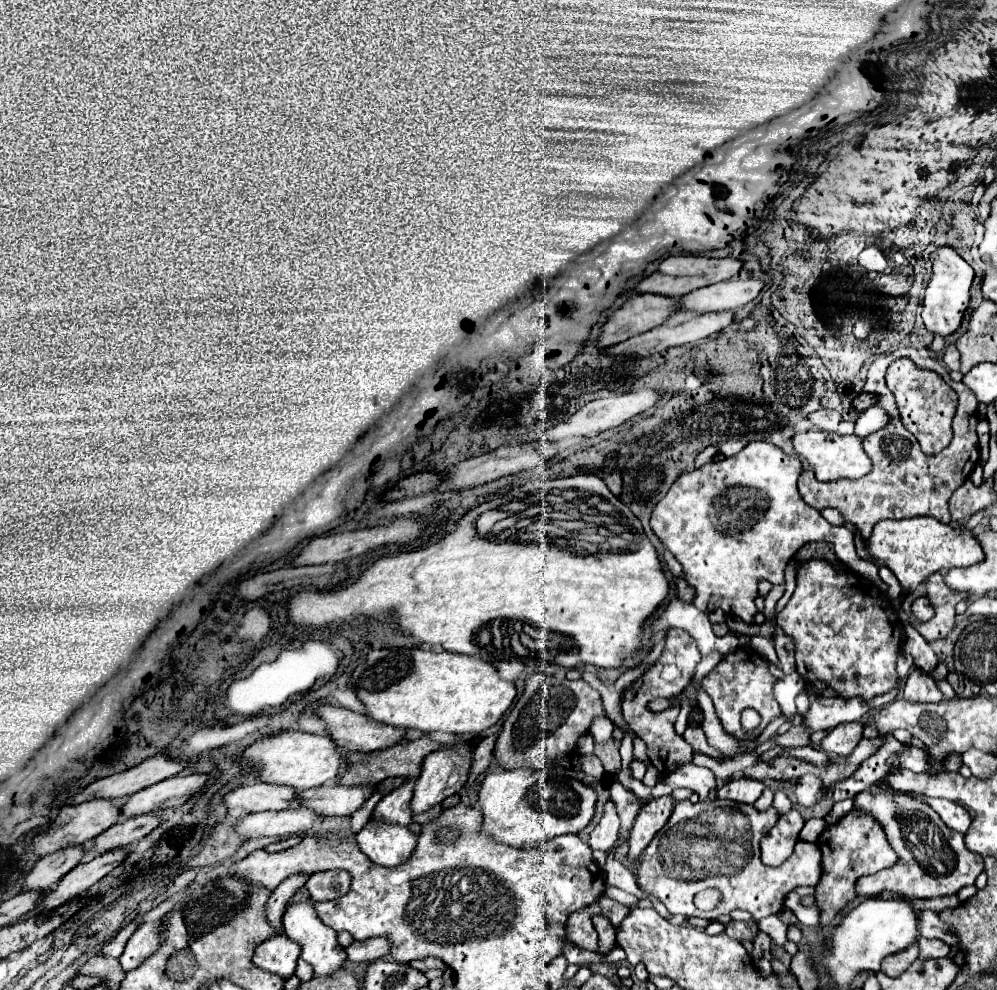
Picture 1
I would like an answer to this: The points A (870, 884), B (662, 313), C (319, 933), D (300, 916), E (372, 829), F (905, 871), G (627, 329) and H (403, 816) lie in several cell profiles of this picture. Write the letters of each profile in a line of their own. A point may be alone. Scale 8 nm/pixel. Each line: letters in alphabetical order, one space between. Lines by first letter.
A F
B G
C D
E
H

